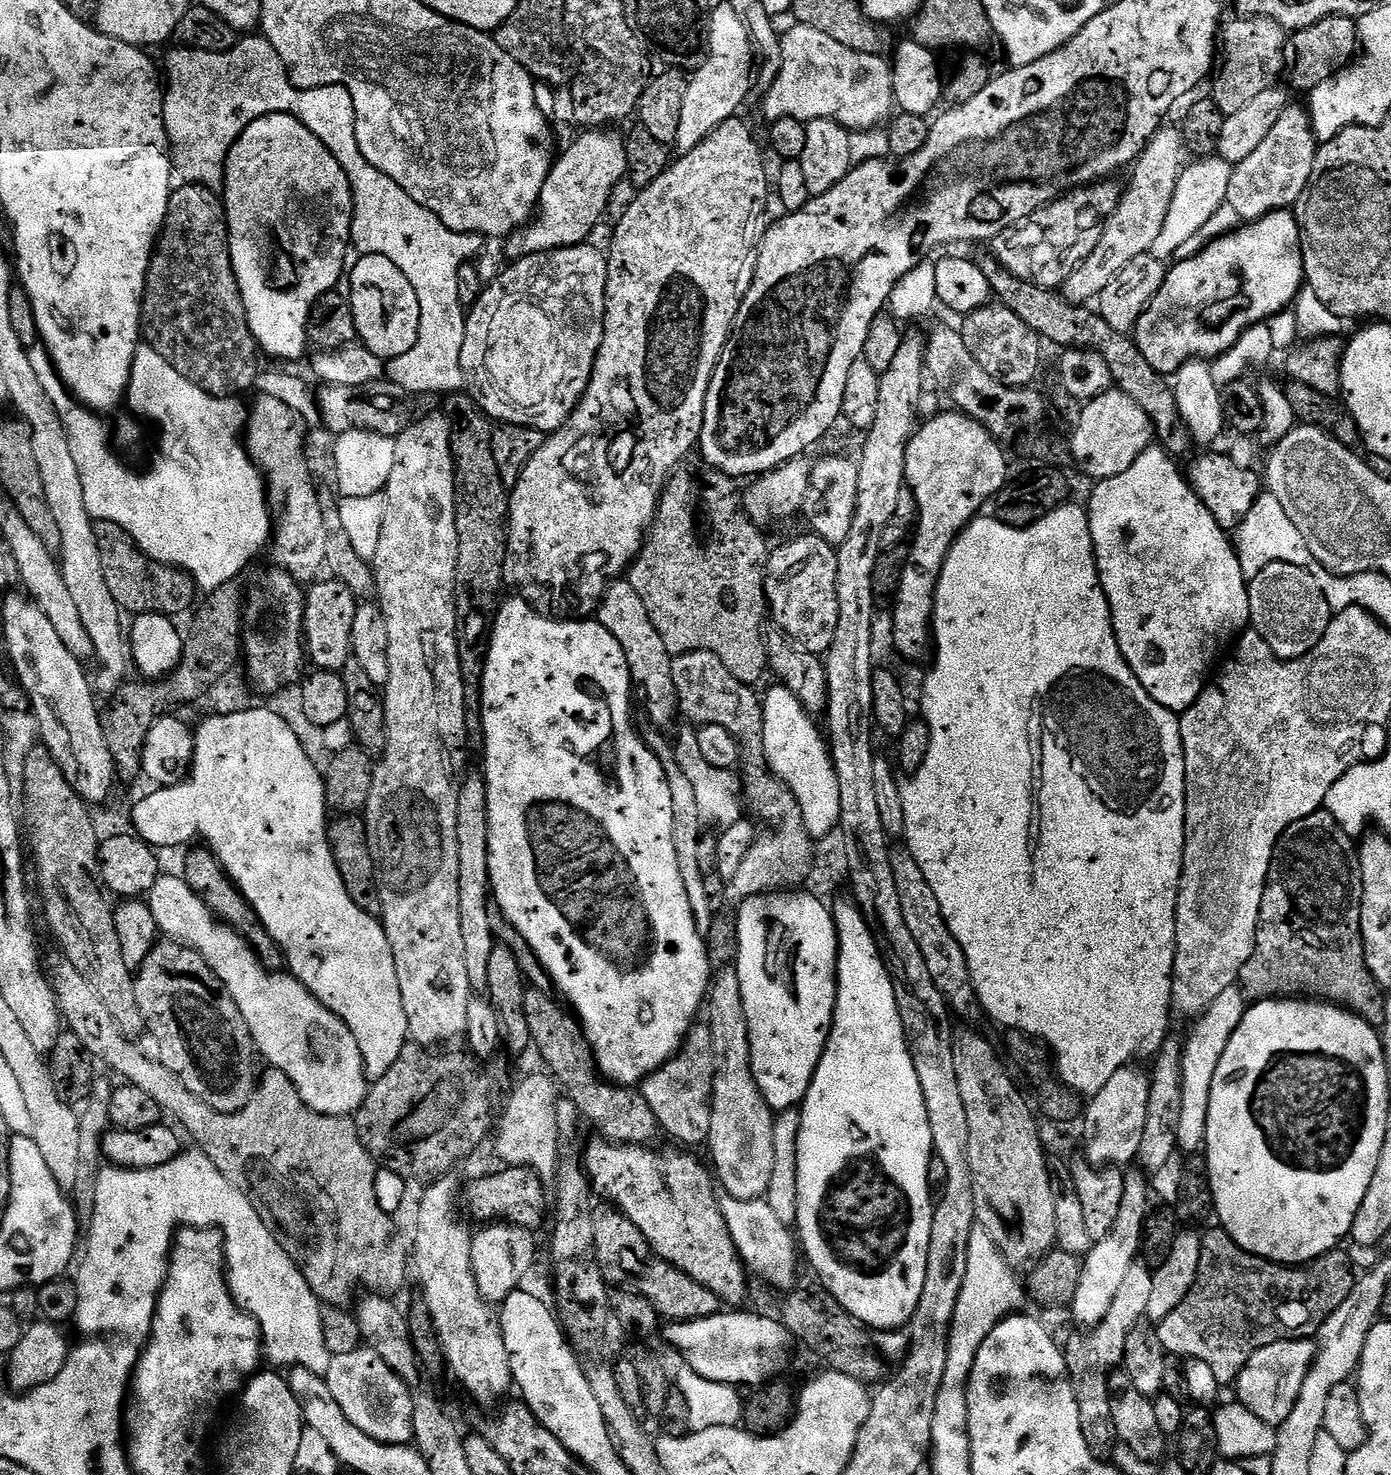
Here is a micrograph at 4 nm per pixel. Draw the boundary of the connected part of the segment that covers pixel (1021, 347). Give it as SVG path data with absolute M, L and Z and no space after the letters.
M989 302L984 307L967 313L963 320L964 325L960 324L958 328L962 341L966 342L966 349L970 350L975 361L982 366L982 370L990 374L991 378L996 378L999 383L1005 383L1008 387L1026 388L1037 383L1035 380L1040 372L1042 338L1034 330L1030 330L1030 326L1026 326L1026 322L1022 322L1022 318L1014 314L1014 310L999 302Z

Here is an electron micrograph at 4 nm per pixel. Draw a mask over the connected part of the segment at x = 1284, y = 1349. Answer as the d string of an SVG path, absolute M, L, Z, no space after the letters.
M1308 1338L1279 1340L1270 1346L1259 1348L1240 1372L1240 1378L1234 1385L1235 1399L1268 1424L1279 1426L1286 1422L1286 1414L1290 1414L1298 1398L1298 1390L1302 1388L1302 1382L1316 1357L1316 1350L1317 1345Z

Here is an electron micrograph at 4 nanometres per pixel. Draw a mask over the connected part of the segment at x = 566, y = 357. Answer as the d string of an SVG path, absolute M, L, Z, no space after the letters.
M585 242L583 244L575 244L573 248L558 248L555 252L539 252L538 254L530 254L529 256L523 256L520 260L509 263L509 268L501 274L500 280L496 280L491 285L490 283L485 287L484 292L478 298L478 302L473 304L470 311L466 316L466 338L464 339L464 345L462 346L462 358L460 359L460 368L464 371L467 383L472 384L471 391L474 393L474 399L479 404L484 415L491 418L496 422L503 422L506 424L521 424L527 428L537 428L538 431L545 434L551 434L564 425L565 422L572 416L572 411L580 404L580 399L584 397L584 391L586 386L590 382L592 377L592 371L594 370L594 362L598 358L598 350L602 346L602 338L604 337L604 315L606 314L606 286L608 285L608 257L603 251L600 252L592 245L592 242Z

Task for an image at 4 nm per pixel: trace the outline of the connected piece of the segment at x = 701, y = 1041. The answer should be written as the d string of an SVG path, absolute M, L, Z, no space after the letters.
M700 1022L688 1031L679 1052L642 1082L642 1095L650 1110L654 1110L654 1118L658 1118L665 1137L673 1136L680 1146L703 1145L707 1141L712 1113L712 1080L715 1077L716 1056L712 1052L710 1030L707 1023Z

